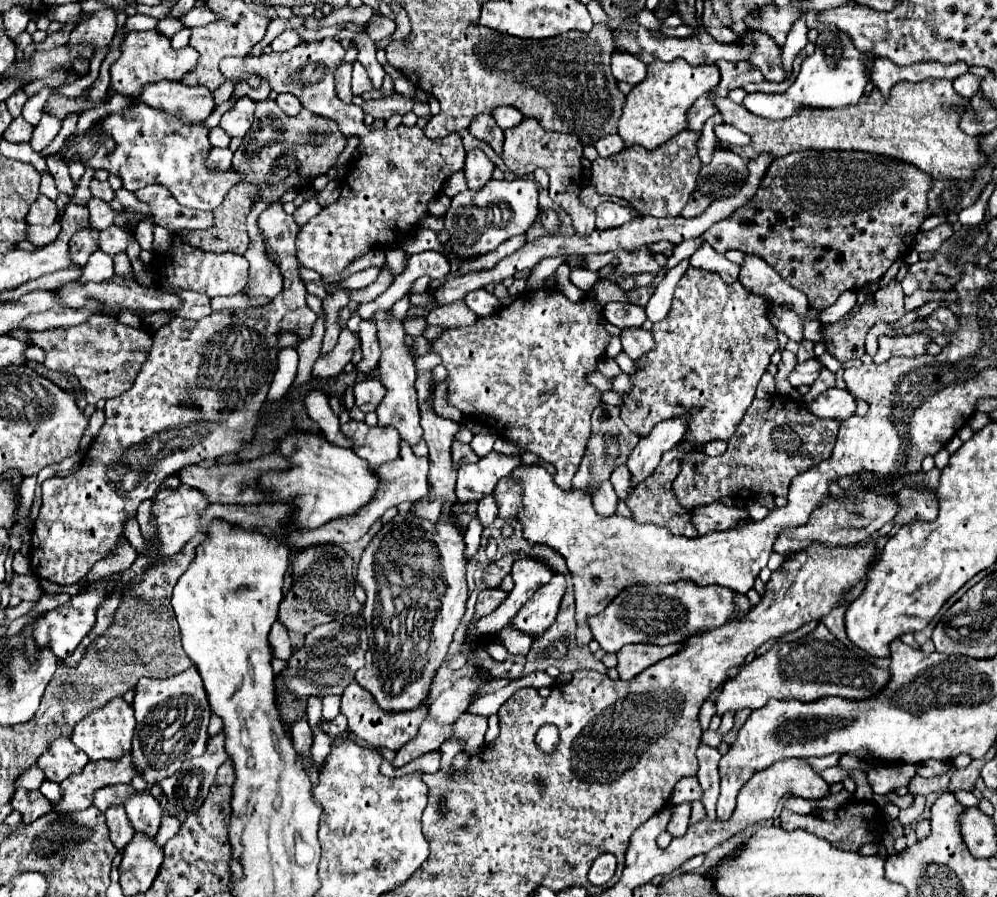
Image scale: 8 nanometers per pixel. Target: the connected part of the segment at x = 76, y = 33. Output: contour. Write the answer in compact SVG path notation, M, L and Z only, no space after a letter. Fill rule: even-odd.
M103 9L91 15L91 19L81 19L77 27L71 33L69 43L91 43L95 49L107 47L113 41L115 35L115 11L113 9Z

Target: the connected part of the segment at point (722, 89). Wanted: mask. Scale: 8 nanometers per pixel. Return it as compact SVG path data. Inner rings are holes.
M719 61L721 69L721 85L715 87L717 95L727 97L731 89L741 87L743 83L761 83L765 81L763 73L759 73L757 67L753 67L749 61Z

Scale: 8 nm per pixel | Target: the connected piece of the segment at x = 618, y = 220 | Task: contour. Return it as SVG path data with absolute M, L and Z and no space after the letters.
M601 203L597 207L597 229L613 229L623 223L629 223L633 217L629 209L623 209L615 203Z

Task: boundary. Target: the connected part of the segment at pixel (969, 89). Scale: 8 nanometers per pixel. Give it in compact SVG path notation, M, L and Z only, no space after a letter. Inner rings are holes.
M965 73L965 75L957 77L957 81L953 81L953 89L955 89L957 95L961 95L965 99L971 99L979 91L979 83L981 83L981 77Z

